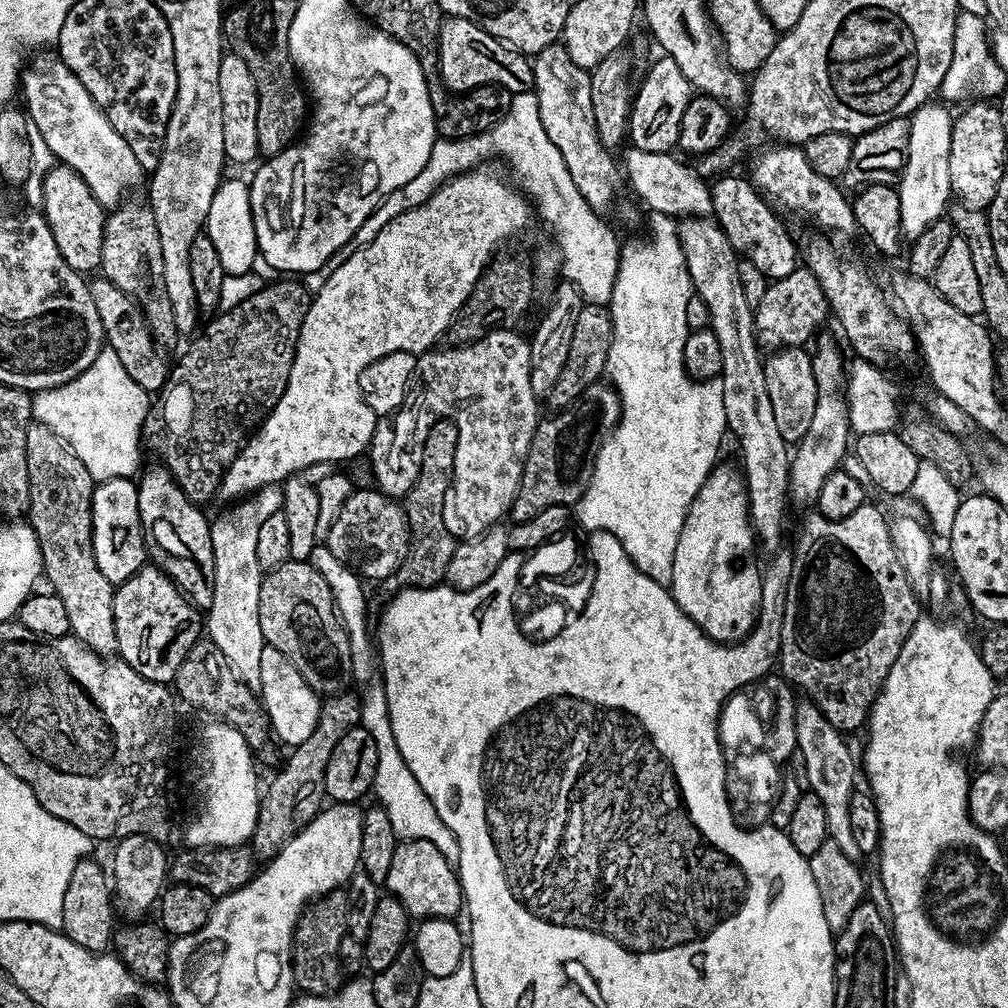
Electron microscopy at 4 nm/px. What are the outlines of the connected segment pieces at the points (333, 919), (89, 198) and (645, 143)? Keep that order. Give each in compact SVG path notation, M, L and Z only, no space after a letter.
M347 891L327 892L304 909L296 924L296 939L292 941L294 985L301 993L309 996L330 996L340 989L340 943L346 935L349 935Z
M56 162L45 178L45 200L42 207L44 221L50 226L50 234L54 234L54 242L58 242L58 254L74 271L81 274L96 272L102 258L102 242L104 241L105 205L94 198L90 186L70 166Z
M664 54L661 57L661 60L651 61L652 69L635 89L632 112L628 116L627 139L631 147L638 150L671 153L678 145L682 114L686 114L686 106L694 95L694 89L673 56Z

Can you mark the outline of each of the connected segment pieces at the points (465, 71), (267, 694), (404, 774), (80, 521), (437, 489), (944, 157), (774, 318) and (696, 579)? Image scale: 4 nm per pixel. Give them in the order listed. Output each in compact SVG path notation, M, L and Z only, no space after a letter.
M448 16L440 25L438 67L440 82L452 94L471 92L473 88L495 86L507 92L530 92L536 87L533 61L523 52L507 45L502 40L466 18Z
M264 647L262 650L262 670L260 671L260 682L258 695L263 703L264 712L268 715L271 731L287 746L295 746L306 742L310 738L314 726L318 722L320 713L321 697L298 674L298 670L278 650Z
M383 683L368 684L362 691L360 702L360 724L370 730L370 738L374 738L374 746L378 746L378 770L374 774L374 796L377 796L379 807L390 814L390 823L394 826L394 834L400 840L425 840L438 846L442 854L454 866L459 865L460 851L456 835L442 822L438 810L434 810L434 802L418 786L418 778L410 774L410 766L406 766L406 758L402 758L402 750L398 750L398 742L394 742L394 726L390 726L388 703Z
M32 423L26 430L26 462L28 463L28 481L30 482L30 502L28 503L28 511L26 513L27 523L32 525L34 534L38 538L38 546L40 547L40 562L42 565L42 576L46 581L47 587L58 598L62 598L62 606L66 606L66 615L70 618L70 632L75 636L81 644L85 644L90 651L96 653L101 658L108 658L116 652L116 631L114 630L114 586L110 582L110 578L106 578L106 574L102 574L102 570L98 570L98 562L94 558L94 546L92 545L92 489L94 481L90 470L86 470L86 466L82 462L82 458L78 458L78 454L74 449L59 436L54 434L54 430L50 430L50 426L45 424Z
M433 419L428 425L426 442L422 446L422 462L418 478L402 500L404 513L408 519L410 547L406 559L386 581L387 587L392 587L392 590L434 588L444 580L450 554L454 554L458 543L457 537L452 537L452 532L448 529L448 520L444 517L444 504L446 508L450 500L454 458L457 454L458 426L455 419Z
M929 102L912 113L910 126L910 150L906 166L898 181L902 202L901 233L909 241L916 240L926 226L941 219L949 211L953 199L950 186L950 138L952 137L953 113L939 108L936 102Z
M798 266L786 278L778 278L769 283L762 302L754 310L756 317L756 343L764 350L779 350L786 348L799 348L807 345L807 340L811 341L824 327L824 319L830 316L828 299L818 282L816 273L810 271L806 266Z
M721 463L712 469L712 473L706 478L702 490L690 502L690 510L686 514L686 522L682 522L682 534L678 534L678 547L674 550L674 566L672 567L672 582L670 591L676 599L676 605L684 611L701 628L711 640L718 644L734 644L738 640L743 640L752 628L756 625L756 618L760 614L760 599L764 597L764 580L760 576L760 568L756 565L756 560L752 557L752 544L754 545L754 533L752 530L752 519L748 516L748 487L744 485L744 477L739 471L736 472L730 465Z

